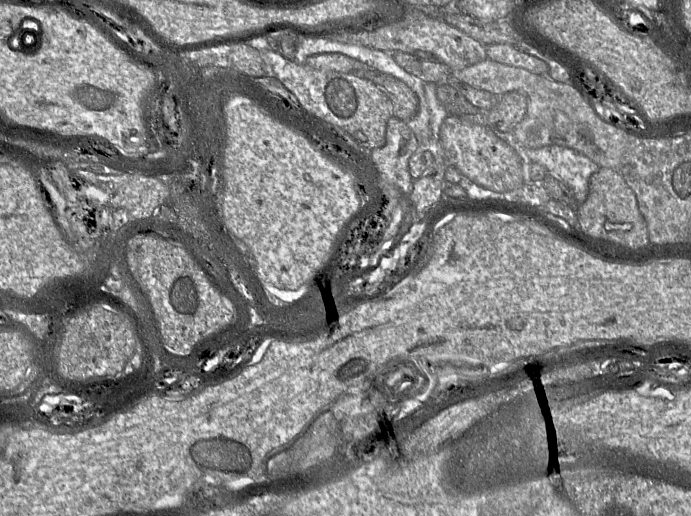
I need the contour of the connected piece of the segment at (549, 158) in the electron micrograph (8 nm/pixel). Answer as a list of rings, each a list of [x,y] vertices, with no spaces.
[[[560,145],[526,149],[527,163],[543,165],[548,175],[564,182],[573,191],[577,206],[586,200],[590,177],[600,169],[584,154]]]

